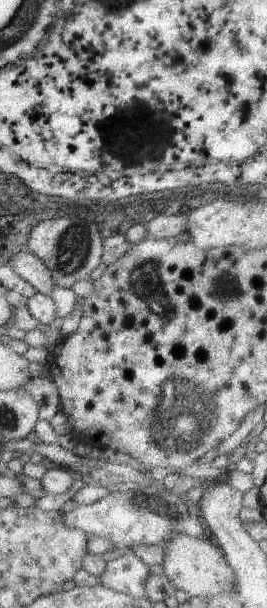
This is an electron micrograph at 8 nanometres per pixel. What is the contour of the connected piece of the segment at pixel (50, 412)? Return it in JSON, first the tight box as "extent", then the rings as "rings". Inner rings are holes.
{"extent":[21,377,62,422],"rings":[[[30,377],[21,386],[38,403],[40,420],[50,422],[62,409],[61,400],[56,385],[43,377]]]}

